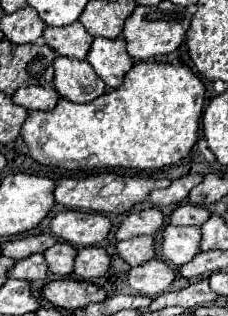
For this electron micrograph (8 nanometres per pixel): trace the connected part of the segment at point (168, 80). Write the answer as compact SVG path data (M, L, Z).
M139 62L125 74L123 84L119 88L101 94L97 100L93 100L89 104L75 104L75 102L69 102L65 98L59 98L57 106L49 112L29 112L29 116L25 120L25 126L21 128L21 138L29 148L29 156L43 166L57 166L57 168L65 168L65 170L95 170L95 168L117 168L117 166L139 168L139 170L155 170L155 168L175 164L189 154L189 150L197 142L197 130L199 130L199 118L201 118L203 106L205 106L205 86L193 74L193 70L189 66L171 66L169 62L165 62L165 64L163 62Z

